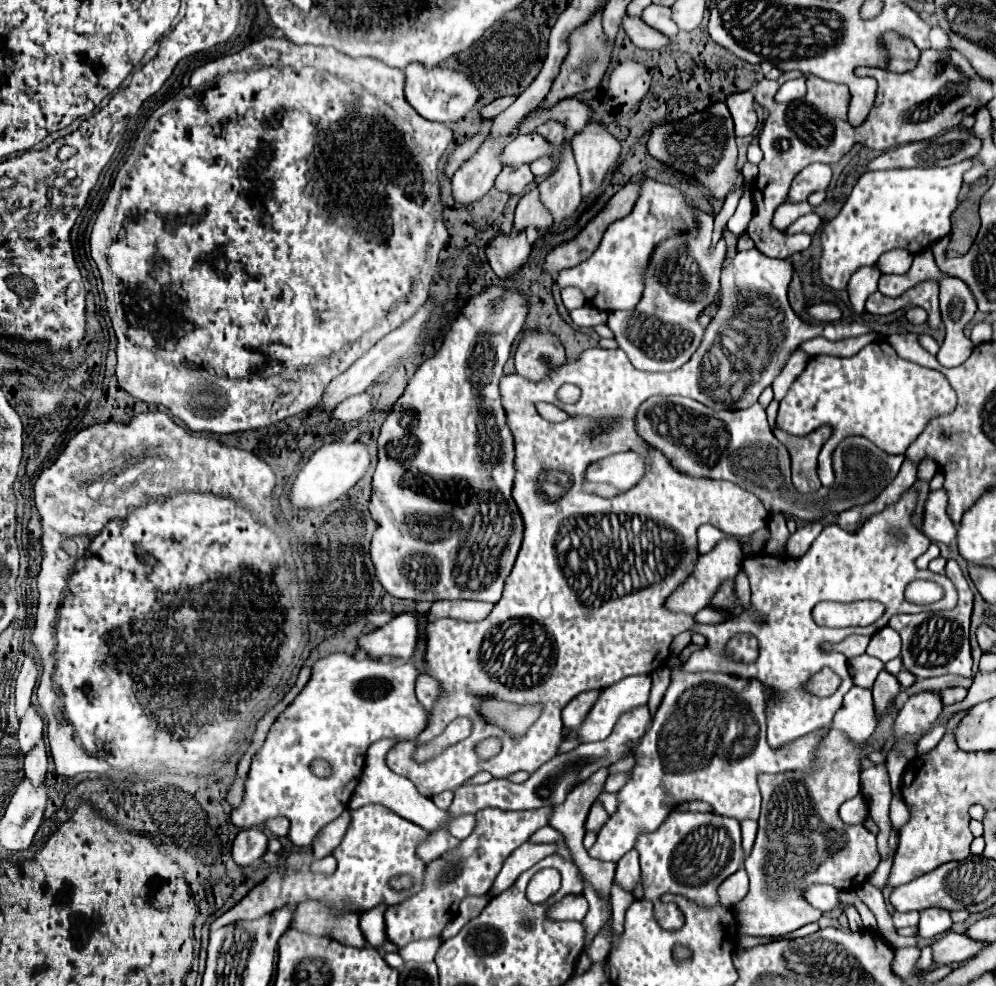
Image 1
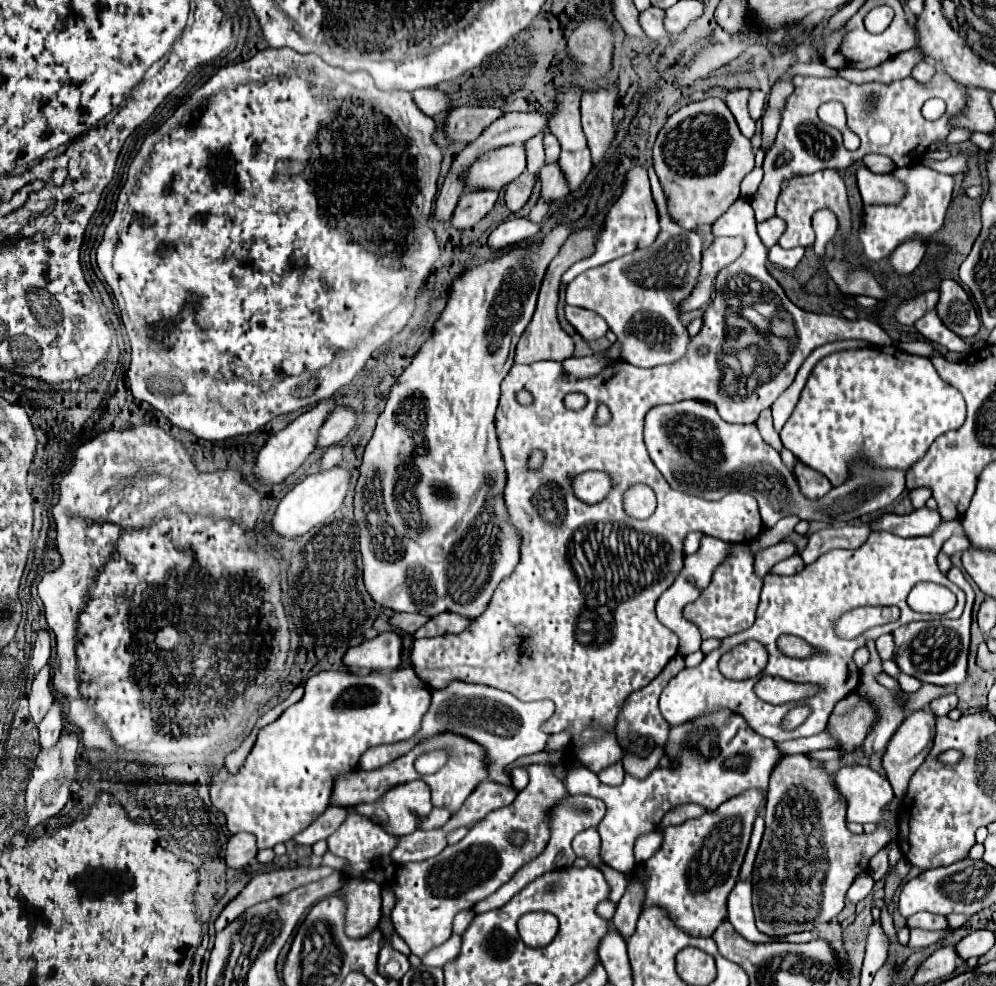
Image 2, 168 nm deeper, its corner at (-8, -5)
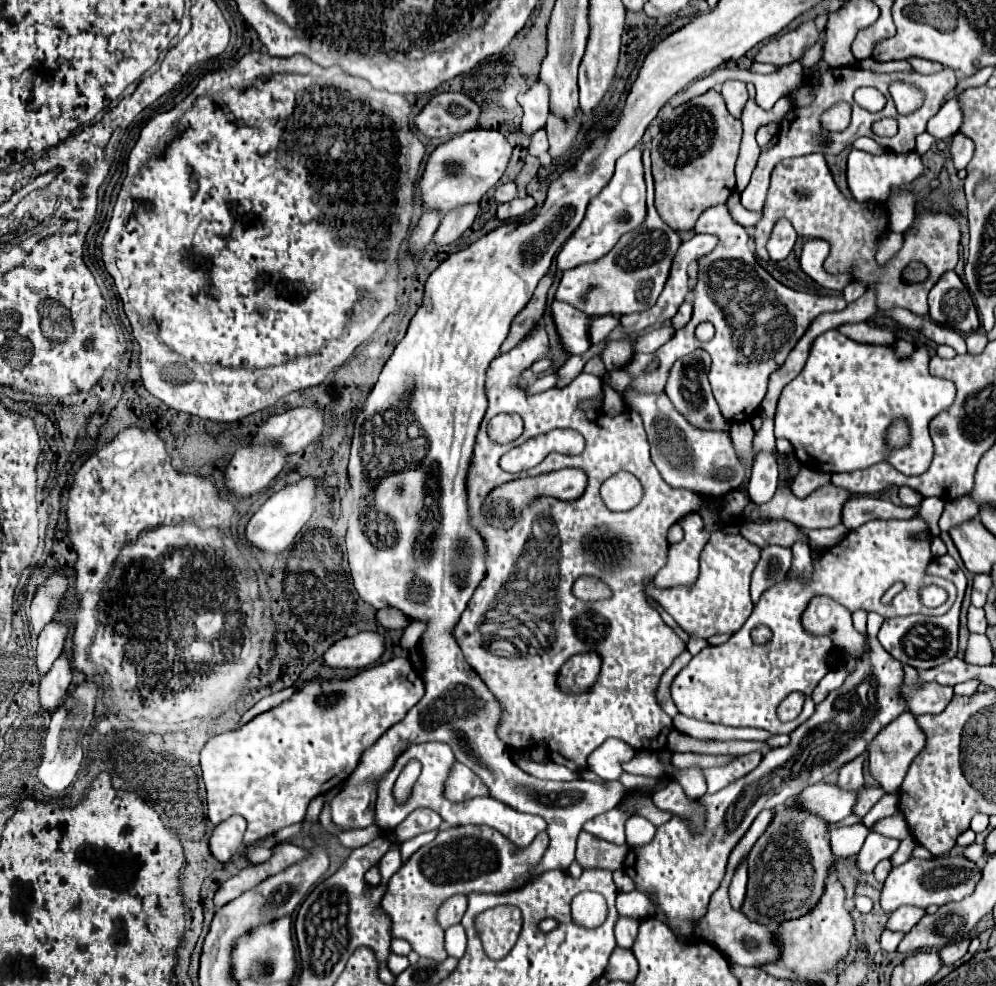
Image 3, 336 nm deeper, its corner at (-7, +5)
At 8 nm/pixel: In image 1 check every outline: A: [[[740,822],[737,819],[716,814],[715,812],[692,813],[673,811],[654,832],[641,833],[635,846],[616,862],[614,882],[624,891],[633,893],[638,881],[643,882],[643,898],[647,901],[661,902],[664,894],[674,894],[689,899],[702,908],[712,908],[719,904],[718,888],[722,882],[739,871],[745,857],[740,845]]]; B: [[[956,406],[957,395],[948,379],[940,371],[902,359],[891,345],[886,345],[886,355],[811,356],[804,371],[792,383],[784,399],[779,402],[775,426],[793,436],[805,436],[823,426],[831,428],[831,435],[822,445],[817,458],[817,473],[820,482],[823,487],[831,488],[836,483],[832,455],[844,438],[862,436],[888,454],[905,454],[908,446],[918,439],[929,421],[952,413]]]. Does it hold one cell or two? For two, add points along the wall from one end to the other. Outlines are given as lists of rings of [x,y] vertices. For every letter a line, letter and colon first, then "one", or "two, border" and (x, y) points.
A: two, border (633, 847), (638, 855), (641, 880)
B: one

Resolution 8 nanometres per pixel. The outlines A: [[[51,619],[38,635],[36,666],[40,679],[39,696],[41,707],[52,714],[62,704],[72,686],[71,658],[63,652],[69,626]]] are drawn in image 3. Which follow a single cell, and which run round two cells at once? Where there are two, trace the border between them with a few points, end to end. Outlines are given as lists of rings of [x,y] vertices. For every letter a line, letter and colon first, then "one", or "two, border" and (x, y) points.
A: two, border (62, 651), (51, 663), (47, 671), (39, 678)

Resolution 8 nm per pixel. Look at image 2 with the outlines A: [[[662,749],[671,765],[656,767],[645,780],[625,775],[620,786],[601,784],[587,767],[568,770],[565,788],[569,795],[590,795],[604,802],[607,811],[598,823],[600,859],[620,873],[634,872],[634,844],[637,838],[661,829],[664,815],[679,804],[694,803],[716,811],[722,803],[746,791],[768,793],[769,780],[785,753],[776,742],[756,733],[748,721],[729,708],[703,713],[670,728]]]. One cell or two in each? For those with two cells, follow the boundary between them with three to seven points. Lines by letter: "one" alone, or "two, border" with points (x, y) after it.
A: one

